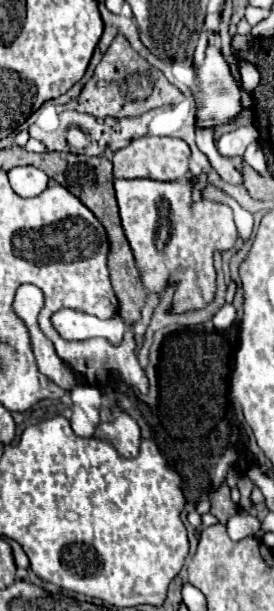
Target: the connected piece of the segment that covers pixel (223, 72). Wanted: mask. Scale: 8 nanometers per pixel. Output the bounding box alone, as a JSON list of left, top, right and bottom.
[196,32,240,126]

